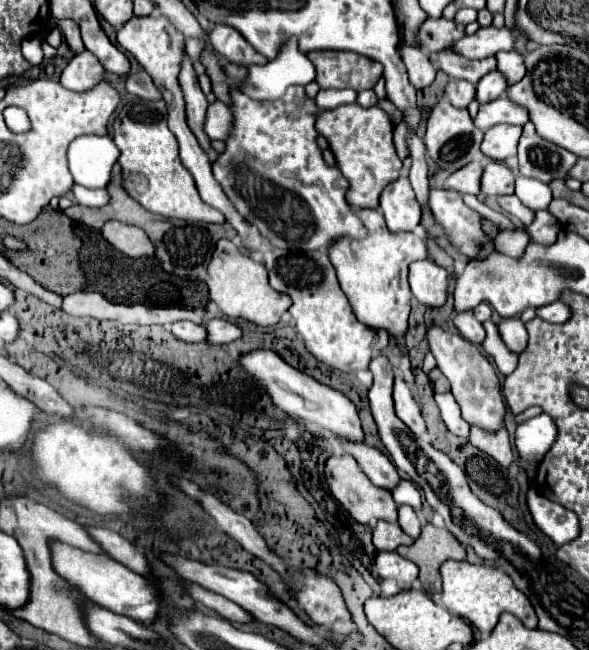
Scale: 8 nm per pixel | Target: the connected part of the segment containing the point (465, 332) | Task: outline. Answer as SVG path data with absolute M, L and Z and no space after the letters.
M467 311L467 313L455 313L455 319L453 319L453 321L455 321L459 333L461 333L467 341L471 341L471 343L475 343L475 345L481 345L481 343L483 343L483 339L485 339L485 329L481 327L479 321L473 319L473 313L471 313L471 311Z

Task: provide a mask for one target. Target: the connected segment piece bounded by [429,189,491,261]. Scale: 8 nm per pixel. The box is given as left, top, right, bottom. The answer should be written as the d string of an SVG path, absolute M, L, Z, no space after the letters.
M431 189L429 207L449 235L449 243L469 261L479 261L483 245L491 241L483 231L483 217L469 209L459 193L445 189Z

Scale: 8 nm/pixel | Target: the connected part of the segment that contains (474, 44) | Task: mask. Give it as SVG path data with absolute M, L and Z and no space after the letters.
M481 27L475 35L465 35L459 41L455 41L451 51L467 59L483 59L483 57L487 59L499 51L511 51L515 37L517 35L513 35L505 27L503 29Z

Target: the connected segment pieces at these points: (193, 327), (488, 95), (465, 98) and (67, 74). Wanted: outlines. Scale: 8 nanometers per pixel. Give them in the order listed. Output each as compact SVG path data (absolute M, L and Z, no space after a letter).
M177 321L177 323L173 323L173 333L175 333L175 337L179 337L183 341L191 341L191 343L207 341L205 323L197 325L197 323L191 323L191 321Z
M491 71L491 73L487 73L487 77L483 77L477 83L477 101L481 105L495 101L499 95L505 93L505 89L507 89L505 77L499 71Z
M451 79L445 87L445 95L453 107L467 107L475 99L475 85L463 79Z
M89 51L77 53L65 71L61 73L59 83L69 91L83 91L91 89L91 85L103 81L103 67L99 65L97 57Z

